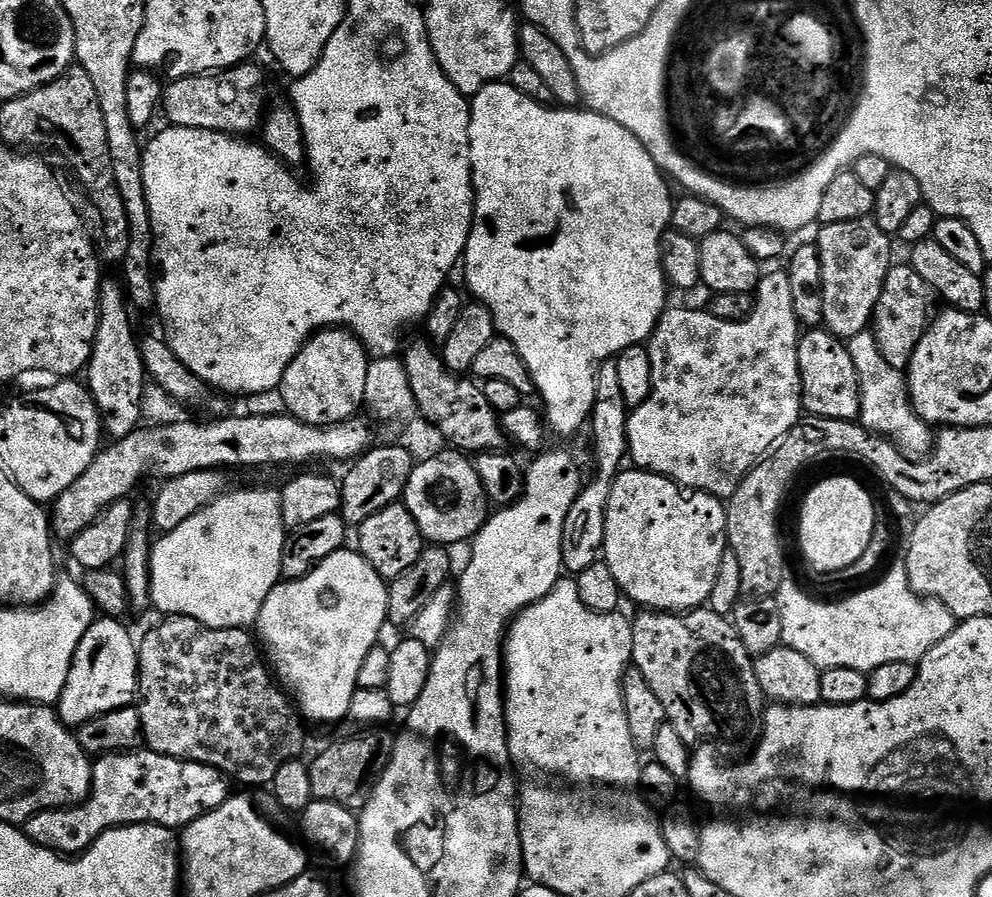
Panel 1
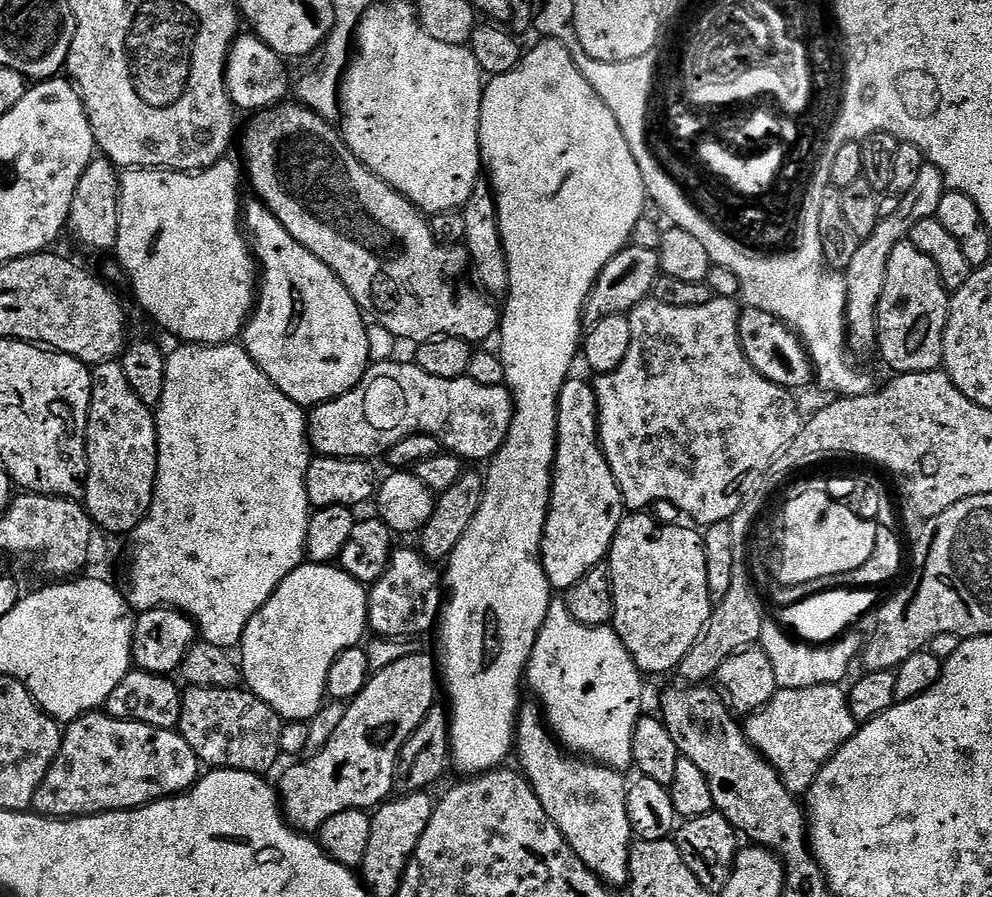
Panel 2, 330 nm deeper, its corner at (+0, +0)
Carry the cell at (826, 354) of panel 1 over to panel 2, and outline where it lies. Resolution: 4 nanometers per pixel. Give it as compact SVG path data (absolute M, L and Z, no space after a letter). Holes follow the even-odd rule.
M745 307L740 313L740 341L744 357L770 382L789 390L804 388L813 383L814 369L812 358L804 341L789 324L783 324L774 314L766 314L766 310Z

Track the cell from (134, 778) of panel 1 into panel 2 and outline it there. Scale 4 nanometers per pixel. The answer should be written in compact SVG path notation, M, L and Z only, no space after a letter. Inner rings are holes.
M97 710L79 716L63 729L60 749L32 799L32 808L41 816L71 818L94 816L97 812L127 812L155 800L166 800L188 791L202 775L200 759L190 750L190 742L171 728L155 728L133 720L119 720Z

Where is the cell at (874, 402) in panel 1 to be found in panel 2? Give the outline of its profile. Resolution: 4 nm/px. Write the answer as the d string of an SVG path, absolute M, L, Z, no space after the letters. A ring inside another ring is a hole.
M925 163L918 174L914 186L901 195L899 209L890 218L880 218L874 232L861 239L858 250L854 254L850 266L843 269L846 282L846 314L844 322L848 330L848 346L853 353L872 352L878 348L878 306L882 298L882 286L886 286L886 262L890 262L890 254L894 246L898 246L908 238L910 230L918 226L926 218L936 215L938 202L942 202L945 194L944 175L938 166Z

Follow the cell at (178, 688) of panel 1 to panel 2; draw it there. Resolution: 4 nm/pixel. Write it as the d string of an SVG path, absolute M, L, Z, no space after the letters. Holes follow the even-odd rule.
M188 686L183 689L182 695L184 701L178 731L182 738L186 738L186 742L190 742L190 750L194 750L201 765L212 770L233 768L239 772L268 774L268 771L282 760L280 715L253 692L240 686Z

